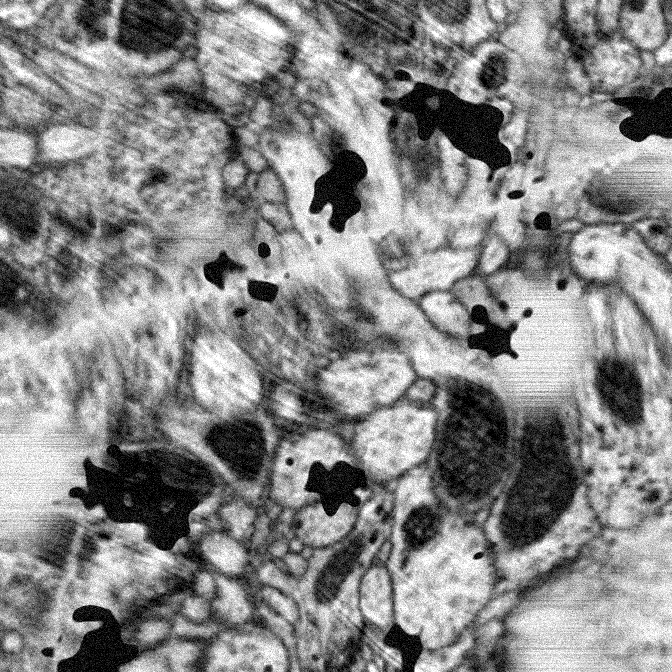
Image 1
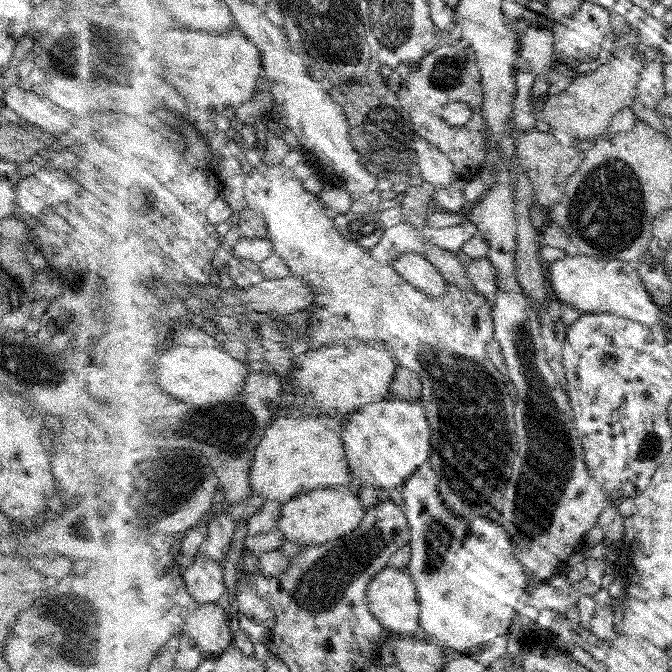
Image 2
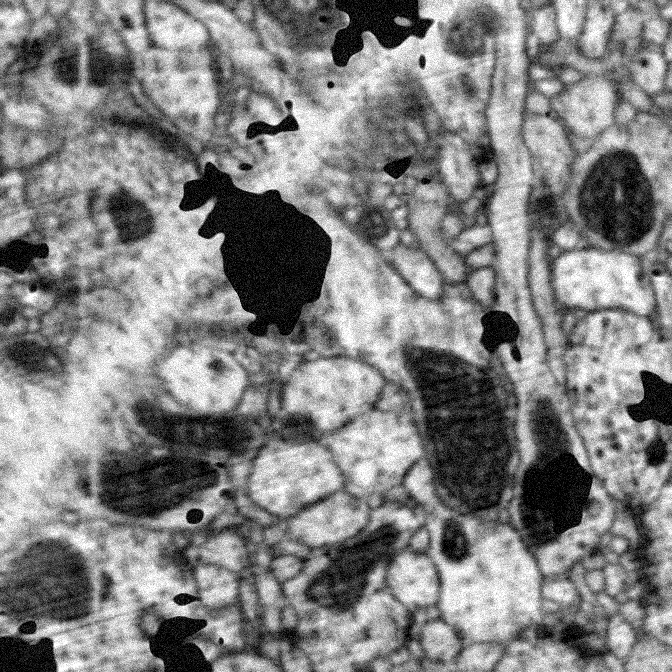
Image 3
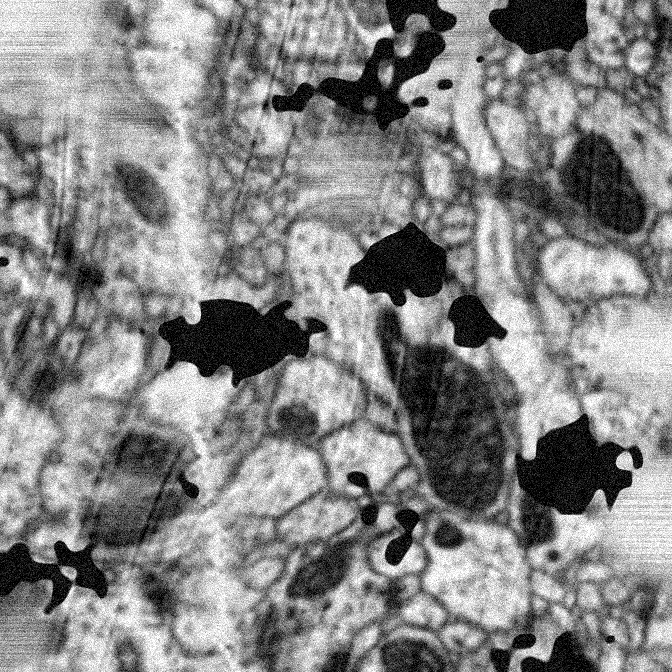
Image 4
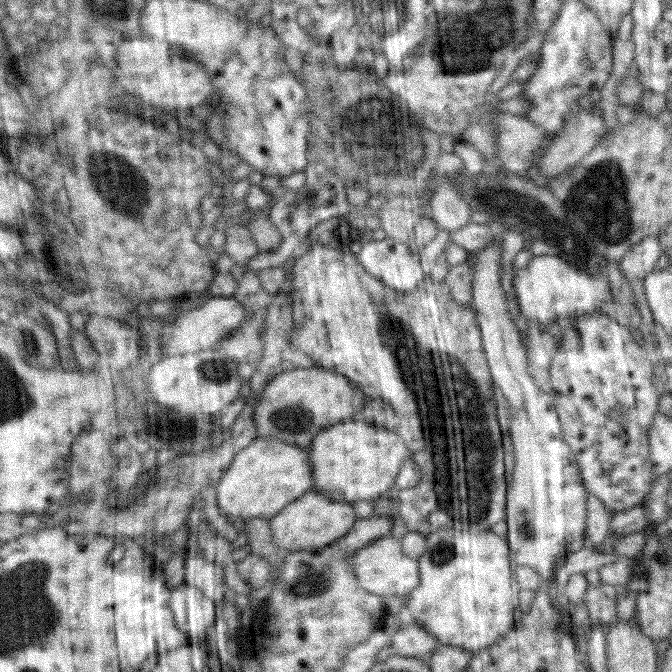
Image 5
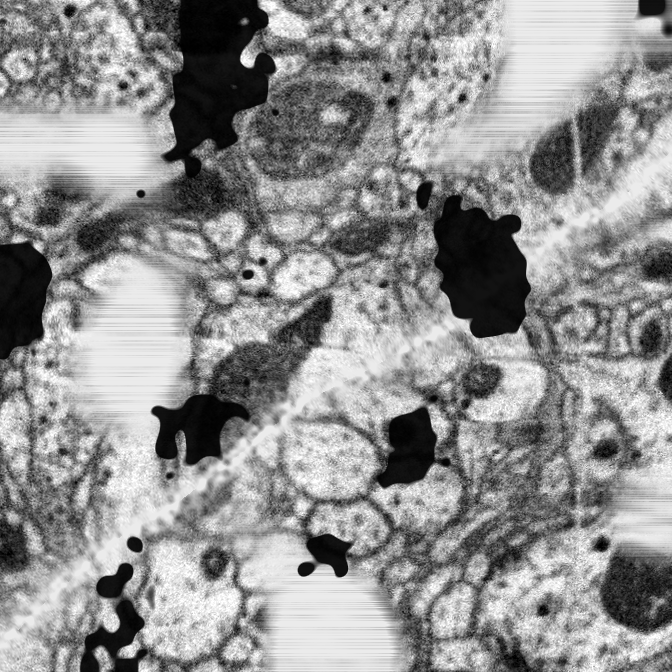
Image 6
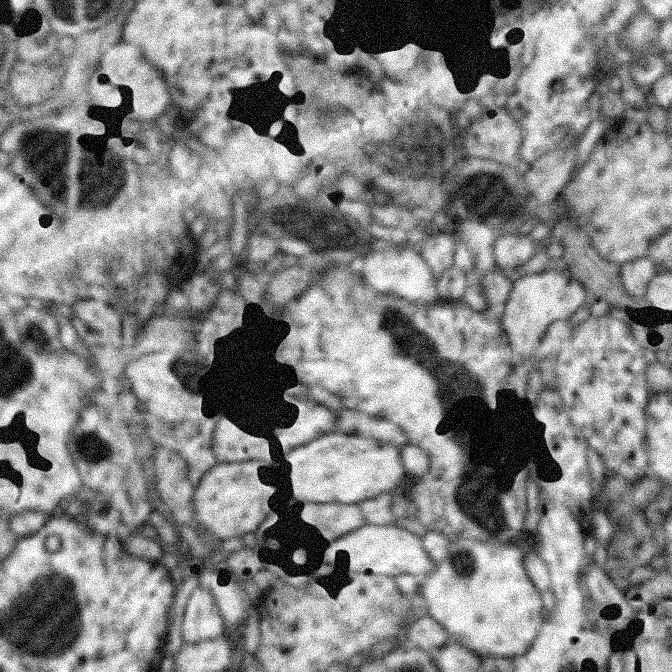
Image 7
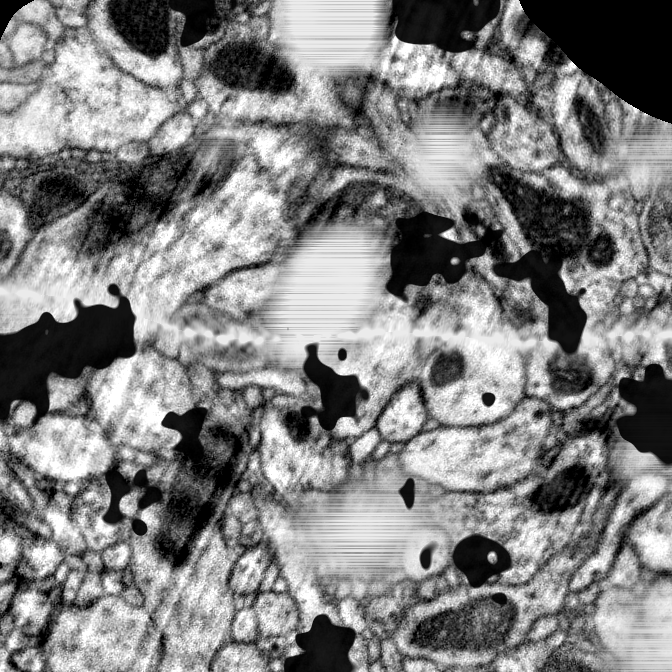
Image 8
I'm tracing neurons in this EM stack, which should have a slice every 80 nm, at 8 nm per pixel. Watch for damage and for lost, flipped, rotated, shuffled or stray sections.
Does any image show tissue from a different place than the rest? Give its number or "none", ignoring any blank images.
8

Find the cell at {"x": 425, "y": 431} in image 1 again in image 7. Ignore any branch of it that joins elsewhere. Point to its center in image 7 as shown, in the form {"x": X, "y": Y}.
{"x": 343, "y": 469}

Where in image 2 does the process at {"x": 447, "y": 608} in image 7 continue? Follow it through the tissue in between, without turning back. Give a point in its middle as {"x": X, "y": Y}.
{"x": 470, "y": 594}

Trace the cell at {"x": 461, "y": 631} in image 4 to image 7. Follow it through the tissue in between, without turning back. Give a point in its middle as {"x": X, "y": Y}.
{"x": 456, "y": 661}

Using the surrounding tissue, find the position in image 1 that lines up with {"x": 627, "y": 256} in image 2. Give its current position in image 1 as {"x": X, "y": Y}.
{"x": 632, "y": 219}

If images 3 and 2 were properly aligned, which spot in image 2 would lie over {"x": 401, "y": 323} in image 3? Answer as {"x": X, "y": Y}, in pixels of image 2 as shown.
{"x": 395, "y": 310}

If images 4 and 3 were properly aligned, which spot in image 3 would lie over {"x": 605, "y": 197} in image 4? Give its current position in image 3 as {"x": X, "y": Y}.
{"x": 615, "y": 210}

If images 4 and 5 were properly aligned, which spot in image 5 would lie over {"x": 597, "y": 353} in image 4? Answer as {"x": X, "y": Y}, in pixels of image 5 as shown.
{"x": 578, "y": 382}

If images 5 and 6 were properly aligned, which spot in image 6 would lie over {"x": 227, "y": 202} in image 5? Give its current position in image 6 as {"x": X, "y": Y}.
{"x": 467, "y": 193}

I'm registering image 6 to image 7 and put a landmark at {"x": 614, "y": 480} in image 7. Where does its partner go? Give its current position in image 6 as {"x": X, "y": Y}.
{"x": 77, "y": 474}

